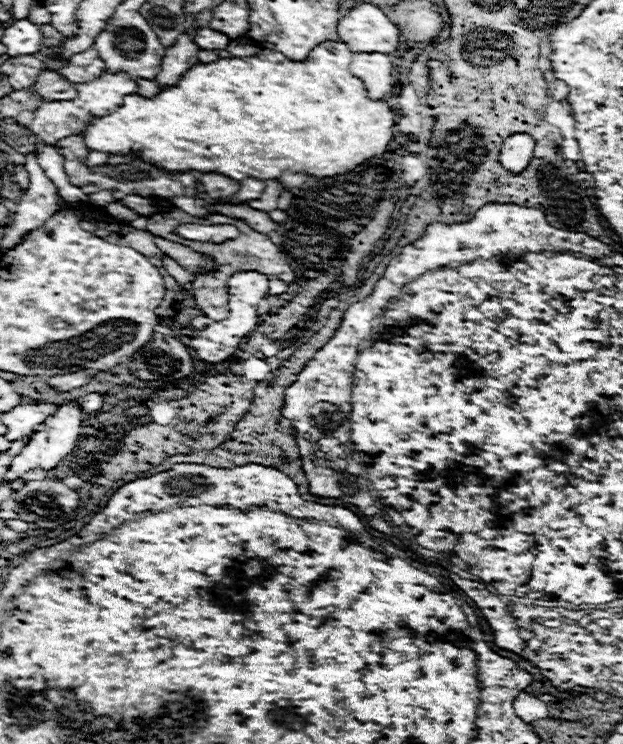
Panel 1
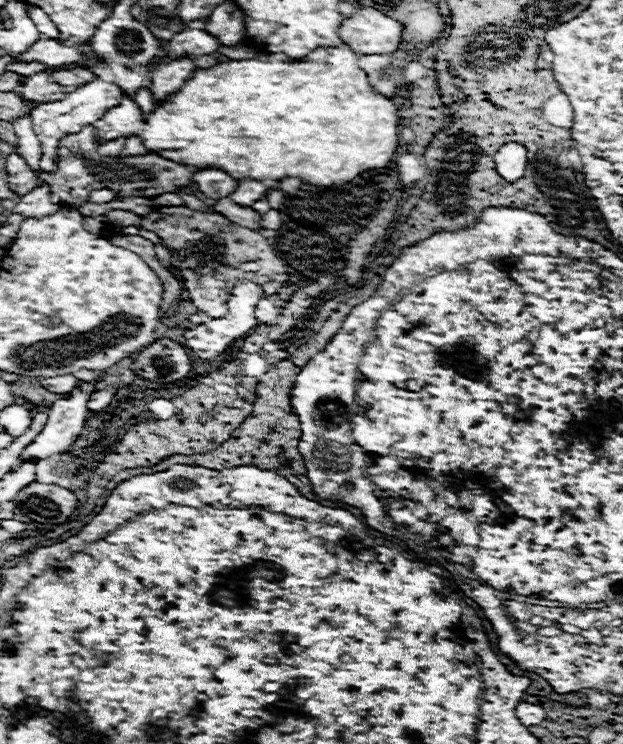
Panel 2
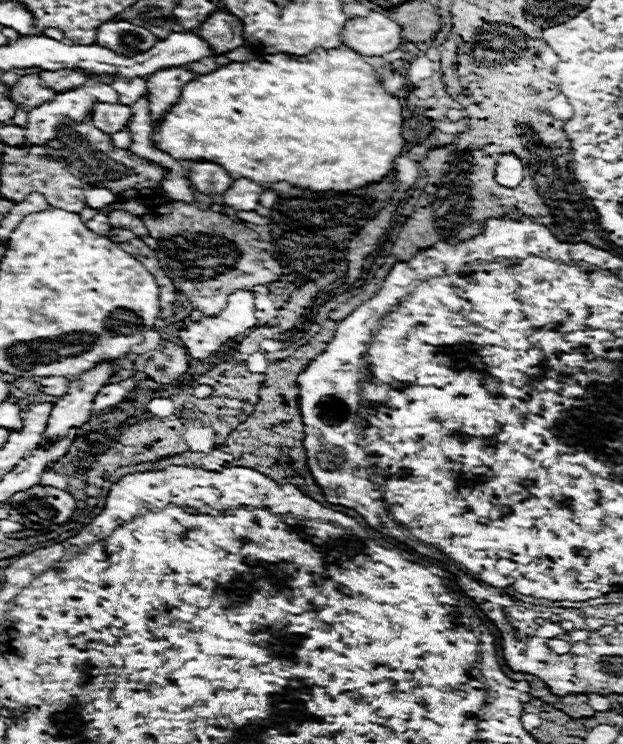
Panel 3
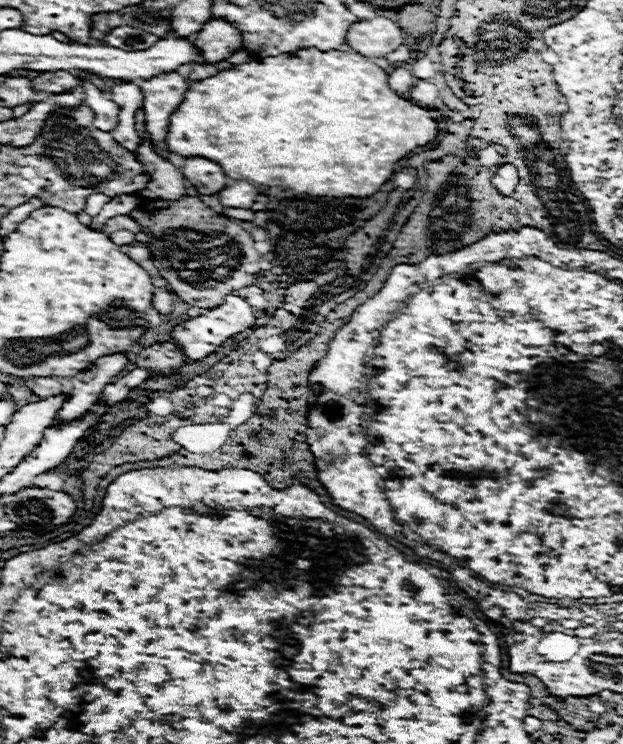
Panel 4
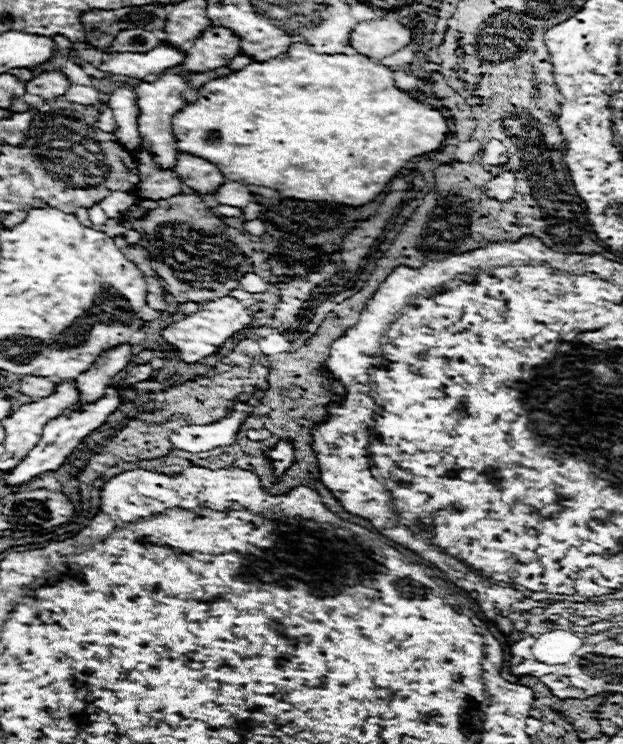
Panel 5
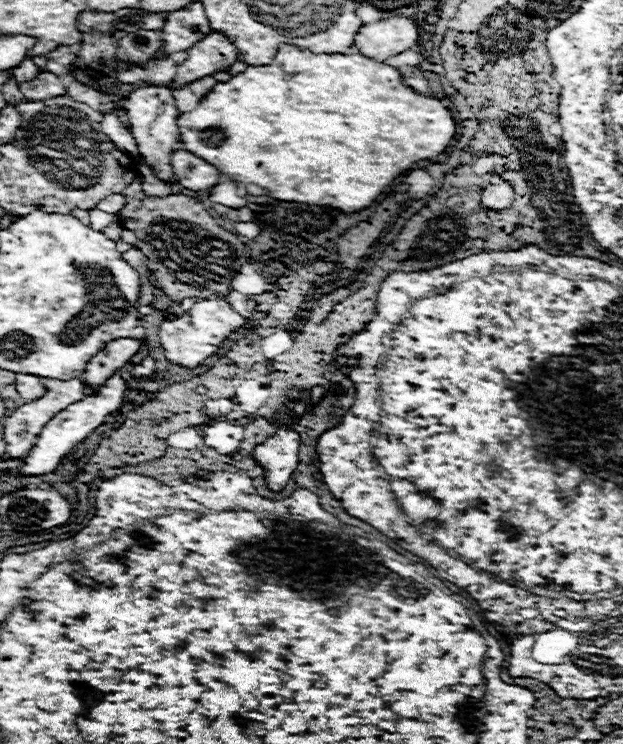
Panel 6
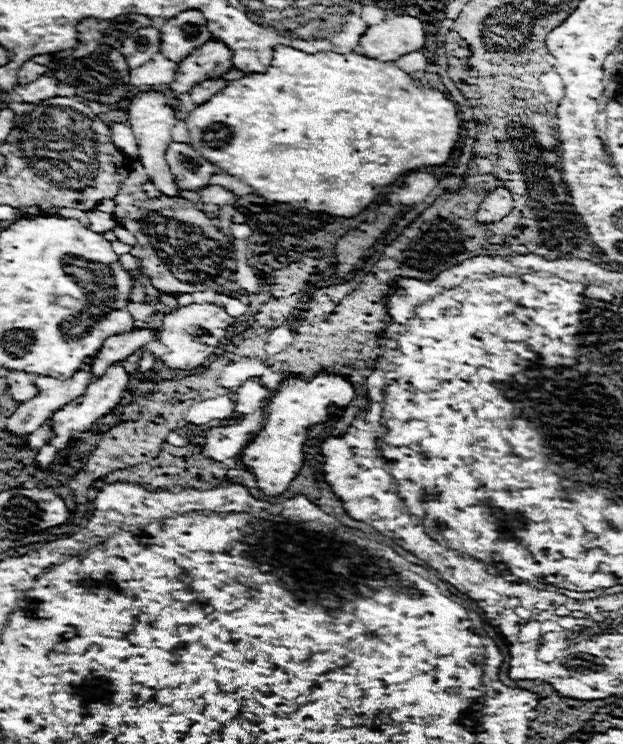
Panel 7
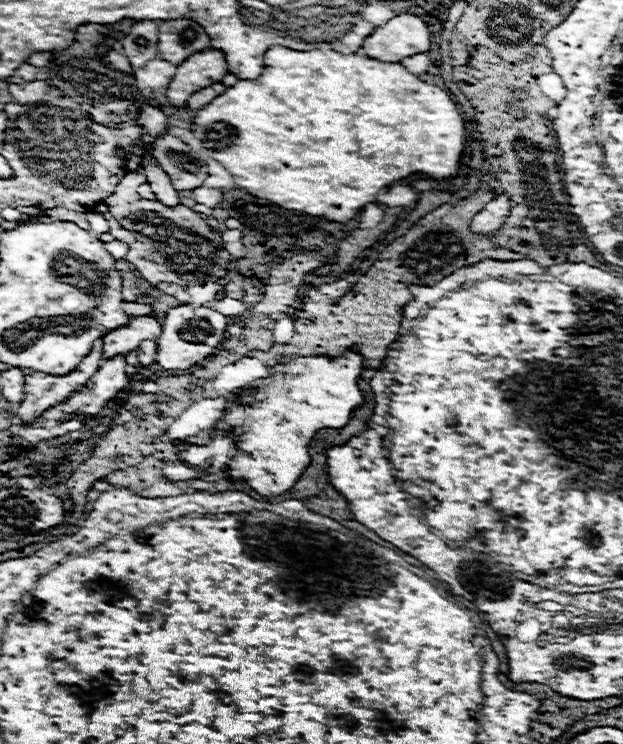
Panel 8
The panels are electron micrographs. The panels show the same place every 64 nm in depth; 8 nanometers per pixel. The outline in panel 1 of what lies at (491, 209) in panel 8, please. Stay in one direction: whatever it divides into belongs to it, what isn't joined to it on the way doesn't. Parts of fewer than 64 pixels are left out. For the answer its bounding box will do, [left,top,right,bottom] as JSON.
[498,134,534,174]

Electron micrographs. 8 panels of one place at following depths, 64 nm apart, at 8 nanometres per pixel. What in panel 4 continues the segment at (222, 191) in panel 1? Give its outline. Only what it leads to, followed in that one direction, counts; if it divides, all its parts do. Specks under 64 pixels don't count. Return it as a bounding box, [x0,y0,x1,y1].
[180,158,230,194]

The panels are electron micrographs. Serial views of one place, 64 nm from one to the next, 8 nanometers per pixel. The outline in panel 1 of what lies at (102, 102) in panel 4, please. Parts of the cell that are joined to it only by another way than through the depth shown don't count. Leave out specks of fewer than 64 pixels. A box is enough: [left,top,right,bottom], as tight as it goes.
[86,42,394,180]

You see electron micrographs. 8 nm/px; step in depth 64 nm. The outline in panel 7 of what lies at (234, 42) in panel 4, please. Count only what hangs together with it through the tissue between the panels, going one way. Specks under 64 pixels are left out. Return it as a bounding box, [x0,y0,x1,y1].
[170,40,232,98]

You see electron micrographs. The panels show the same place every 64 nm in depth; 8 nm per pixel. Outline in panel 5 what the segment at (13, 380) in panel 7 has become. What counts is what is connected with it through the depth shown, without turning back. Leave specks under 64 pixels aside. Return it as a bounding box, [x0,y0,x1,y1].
[20,376,54,400]

